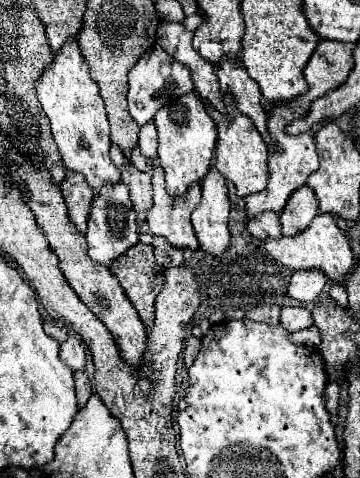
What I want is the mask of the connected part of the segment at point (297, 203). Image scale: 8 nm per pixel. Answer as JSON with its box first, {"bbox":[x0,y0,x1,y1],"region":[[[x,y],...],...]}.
{"bbox":[279,186,319,236],"region":[[[307,186],[299,188],[299,192],[291,196],[291,200],[287,202],[287,208],[281,212],[279,220],[283,226],[283,236],[295,236],[303,232],[319,214],[317,206],[319,204],[315,200],[315,192],[311,192]]]}

